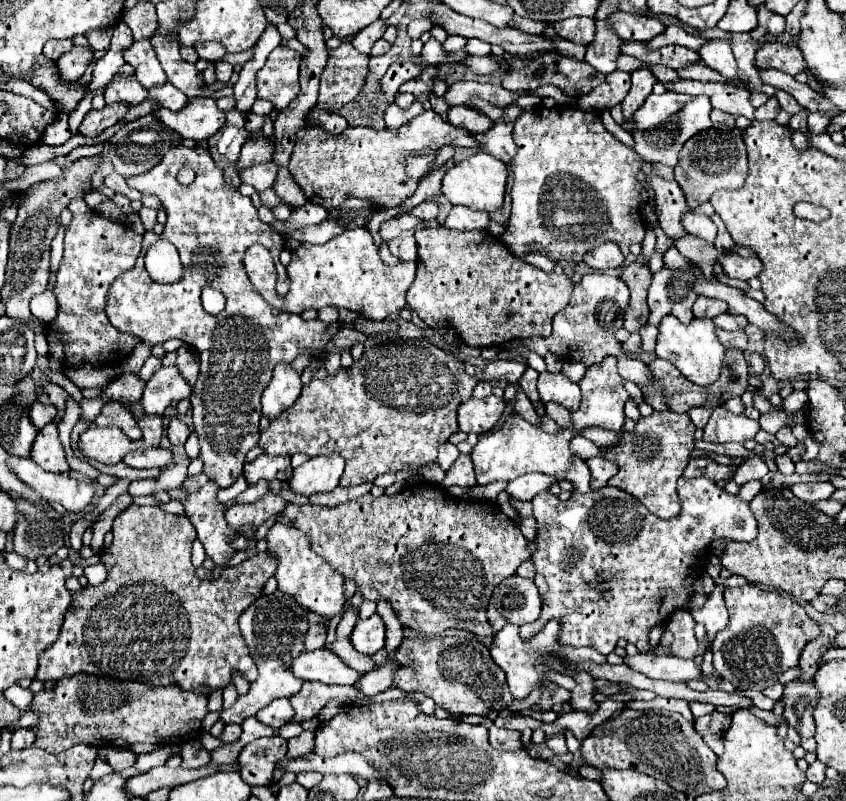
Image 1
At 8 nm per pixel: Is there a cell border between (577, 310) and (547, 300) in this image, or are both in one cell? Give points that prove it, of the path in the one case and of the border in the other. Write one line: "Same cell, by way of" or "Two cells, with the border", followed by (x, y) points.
Two cells, with the border (511, 341), (517, 338), (530, 338), (533, 336), (548, 338), (552, 332), (552, 321), (555, 314), (558, 314), (569, 305), (574, 285)

